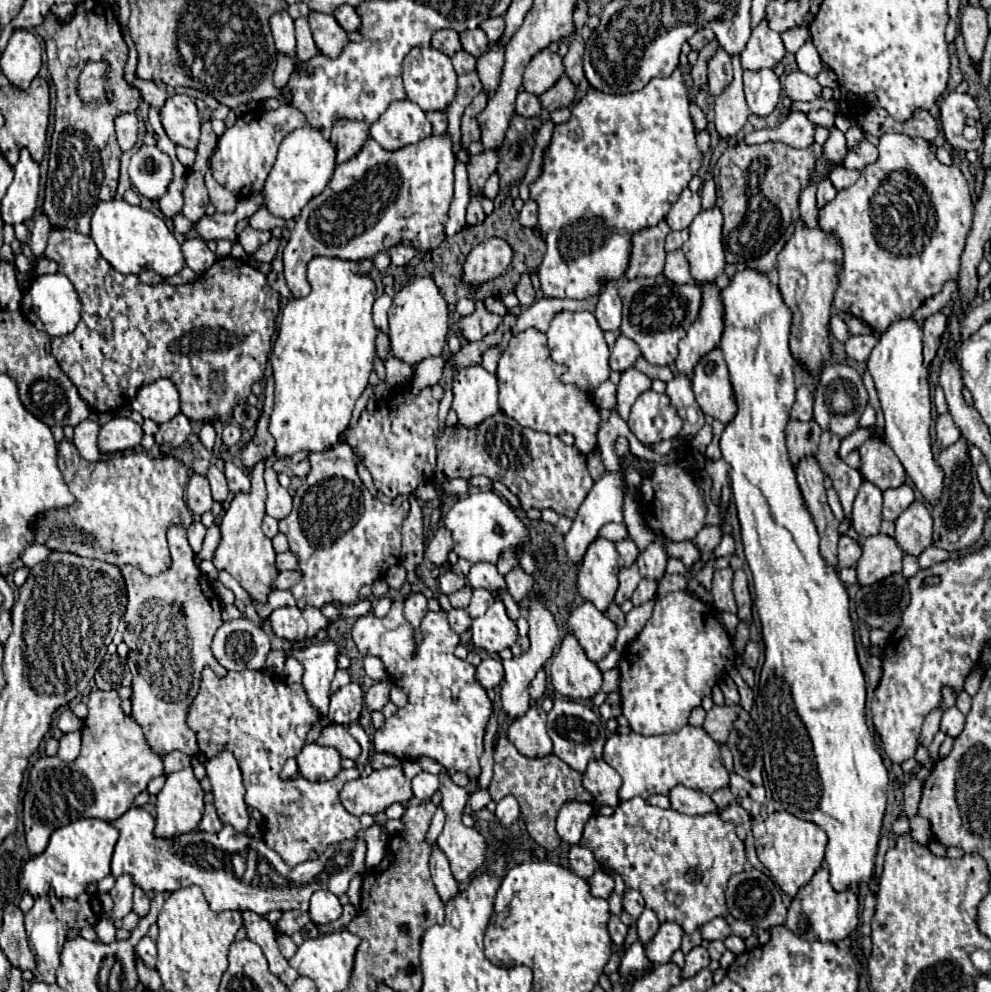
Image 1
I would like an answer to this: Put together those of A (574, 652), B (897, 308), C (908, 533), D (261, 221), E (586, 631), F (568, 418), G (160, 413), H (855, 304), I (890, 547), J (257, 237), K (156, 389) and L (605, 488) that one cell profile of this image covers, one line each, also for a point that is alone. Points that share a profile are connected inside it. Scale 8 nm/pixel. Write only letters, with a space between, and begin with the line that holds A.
A
B H
C
D
E
F
G K
I
J
L

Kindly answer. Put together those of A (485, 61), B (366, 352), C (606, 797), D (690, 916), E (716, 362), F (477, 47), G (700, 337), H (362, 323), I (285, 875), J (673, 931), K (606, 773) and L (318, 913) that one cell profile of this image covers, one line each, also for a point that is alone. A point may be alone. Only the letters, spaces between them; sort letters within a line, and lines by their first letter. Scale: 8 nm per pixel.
A
B H
C K
D
E
F
G
I
J
L

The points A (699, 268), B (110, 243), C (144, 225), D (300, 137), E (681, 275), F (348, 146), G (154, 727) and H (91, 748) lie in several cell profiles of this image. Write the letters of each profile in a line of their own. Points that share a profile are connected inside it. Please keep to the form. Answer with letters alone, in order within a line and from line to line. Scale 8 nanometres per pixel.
A
B C
D
E
F
G
H

